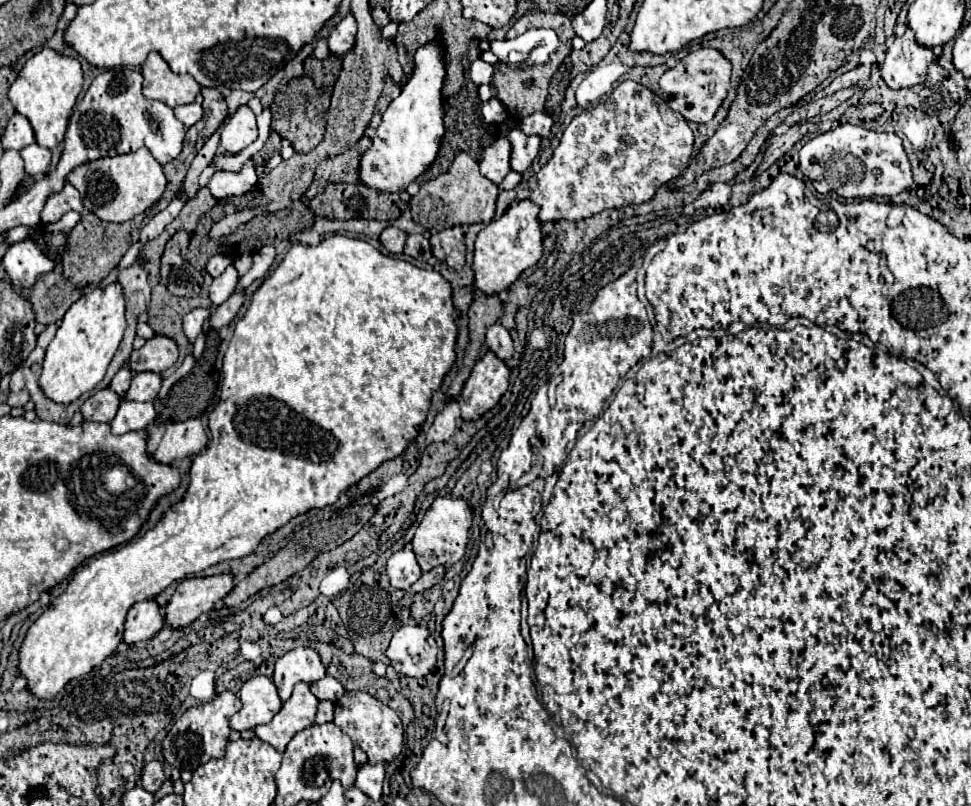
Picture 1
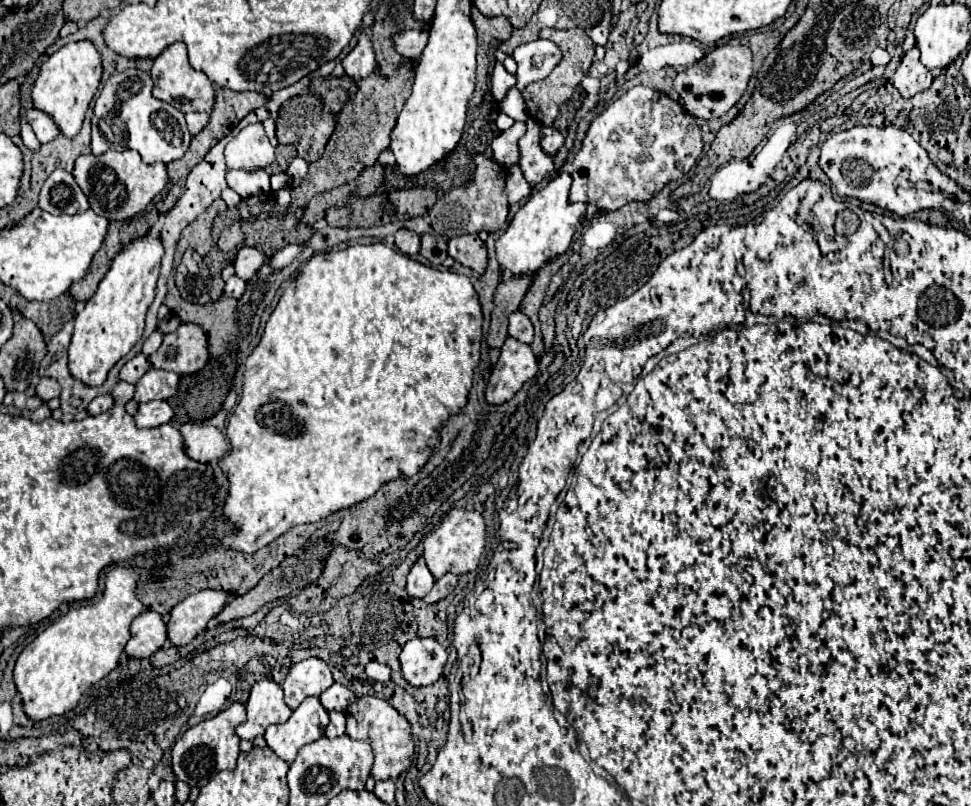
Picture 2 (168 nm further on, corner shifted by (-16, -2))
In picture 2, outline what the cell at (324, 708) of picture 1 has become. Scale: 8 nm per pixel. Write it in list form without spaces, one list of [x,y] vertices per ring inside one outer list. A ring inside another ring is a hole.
[[[330,713],[330,723],[326,727],[328,737],[340,737],[346,731],[346,715],[344,713]]]

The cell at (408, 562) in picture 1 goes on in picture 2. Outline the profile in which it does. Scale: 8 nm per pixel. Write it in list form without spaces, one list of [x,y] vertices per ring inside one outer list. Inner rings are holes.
[[[420,557],[414,567],[410,569],[408,573],[408,585],[406,585],[406,591],[410,597],[418,597],[422,599],[434,585],[434,579],[432,579],[432,573],[428,573],[428,567],[426,567],[426,561]]]

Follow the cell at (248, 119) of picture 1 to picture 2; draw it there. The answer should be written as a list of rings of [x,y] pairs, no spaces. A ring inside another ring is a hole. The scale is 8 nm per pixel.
[[[262,125],[244,127],[238,137],[226,145],[228,169],[260,171],[274,163],[274,147],[270,145]]]

